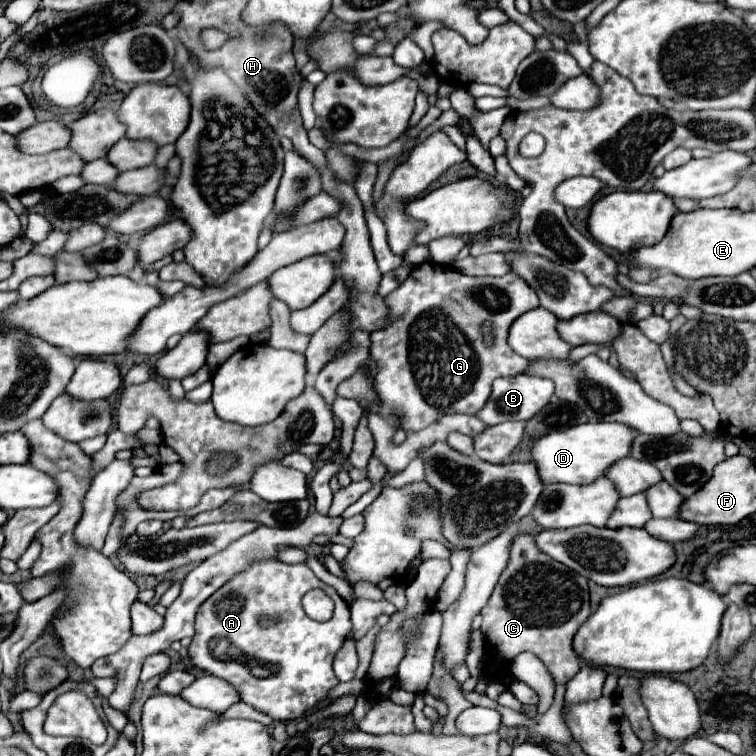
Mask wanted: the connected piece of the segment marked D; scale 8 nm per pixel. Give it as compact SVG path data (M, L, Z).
M583 423L543 435L531 449L531 455L539 467L543 483L587 485L589 481L603 477L615 461L627 457L631 453L631 441L635 441L637 435L635 429L627 429L627 425L619 423Z

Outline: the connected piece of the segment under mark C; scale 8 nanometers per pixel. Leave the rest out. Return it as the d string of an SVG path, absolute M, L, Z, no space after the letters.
M521 533L511 543L507 569L501 573L481 615L481 631L495 655L497 673L503 673L507 663L523 651L535 653L547 665L555 683L571 681L581 669L581 661L573 649L573 637L589 617L587 579L549 555L543 555L533 535Z

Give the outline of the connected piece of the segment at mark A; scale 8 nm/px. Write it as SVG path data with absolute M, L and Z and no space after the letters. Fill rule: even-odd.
M265 559L253 563L249 569L237 573L227 585L217 589L197 611L195 637L189 647L191 663L219 679L225 679L235 687L241 701L253 709L269 715L273 721L295 721L319 705L327 705L329 691L339 683L333 673L335 653L343 647L351 631L349 603L337 595L337 591L315 577L307 565L287 565L279 559ZM311 589L323 589L335 601L335 613L329 621L313 621L301 605L301 599ZM259 619L275 619L273 625L261 627Z

